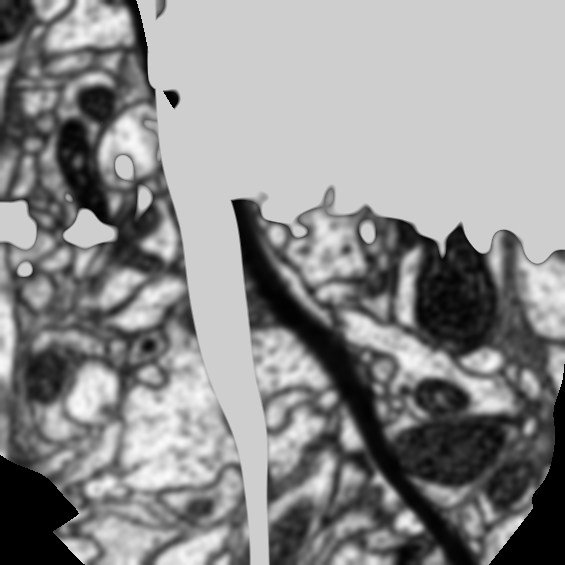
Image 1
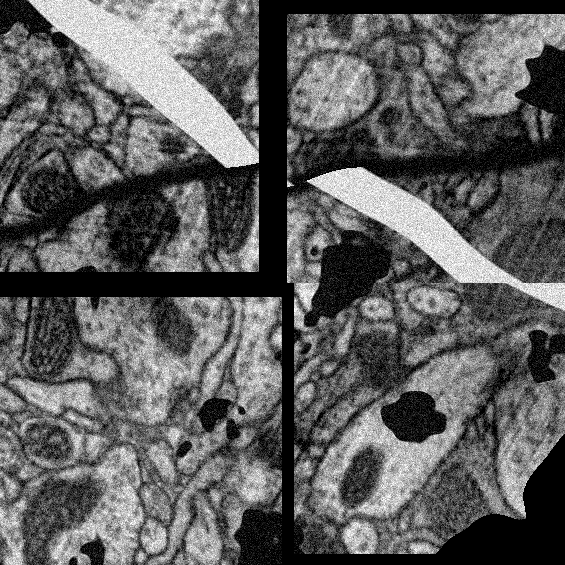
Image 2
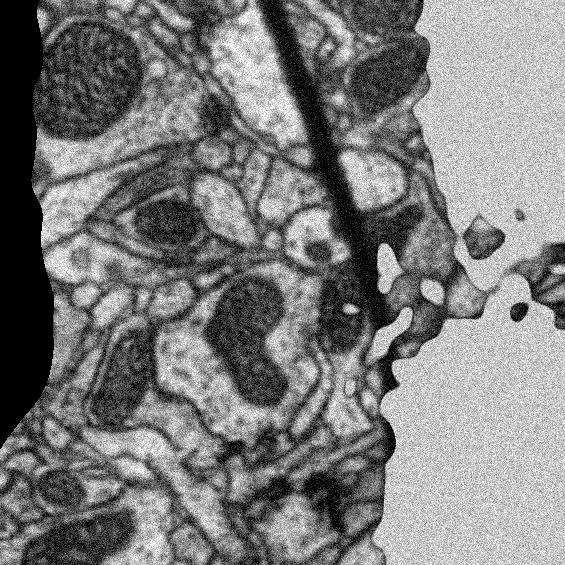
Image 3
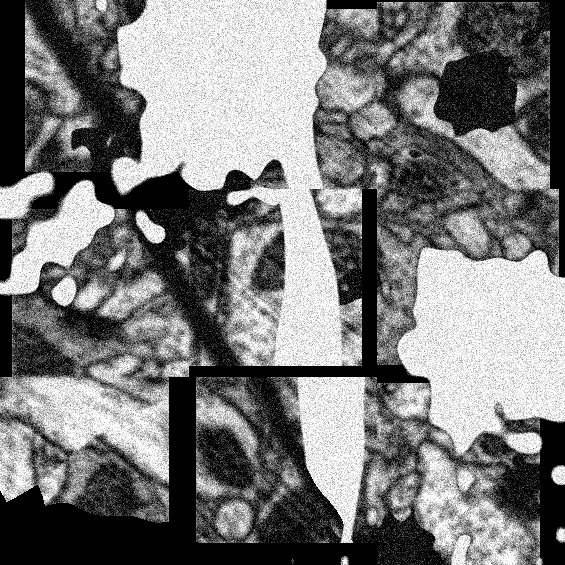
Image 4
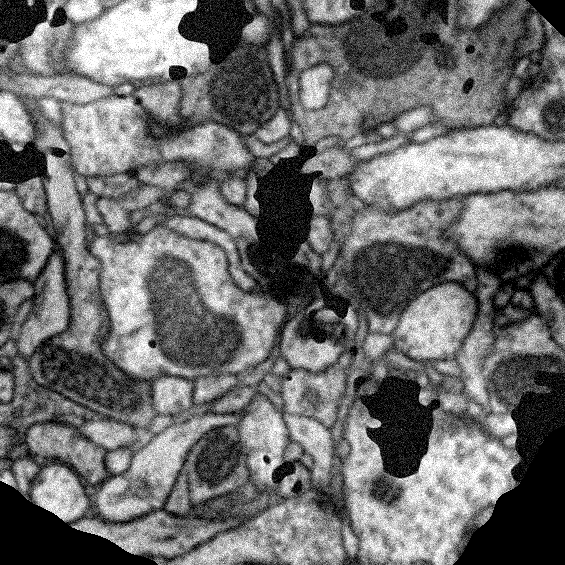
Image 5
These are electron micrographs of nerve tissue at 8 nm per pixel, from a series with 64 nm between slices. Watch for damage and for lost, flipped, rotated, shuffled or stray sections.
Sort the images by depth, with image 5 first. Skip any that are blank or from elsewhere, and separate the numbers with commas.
5, 3, 2, 4, 1

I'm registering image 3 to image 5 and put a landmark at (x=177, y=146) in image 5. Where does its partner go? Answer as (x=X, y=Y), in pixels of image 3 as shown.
(x=335, y=473)

